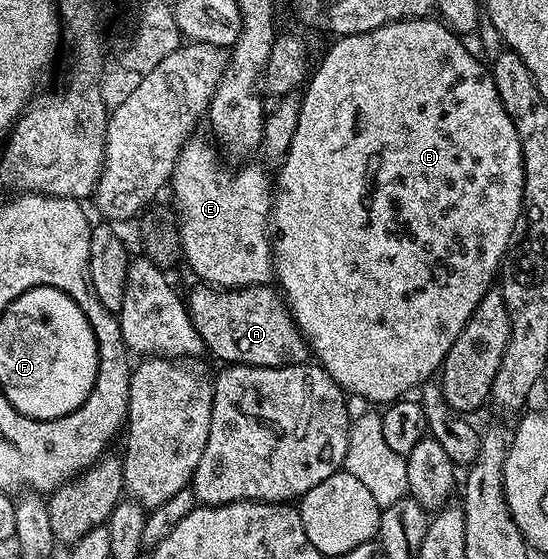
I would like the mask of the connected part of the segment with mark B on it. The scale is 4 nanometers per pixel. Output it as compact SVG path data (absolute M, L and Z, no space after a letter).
M420 17L414 21L396 21L387 27L379 27L370 33L351 35L350 37L334 40L335 43L326 51L325 58L318 65L316 62L315 68L300 94L299 127L295 127L295 139L291 139L291 147L280 162L279 168L281 170L278 171L277 177L275 173L273 212L271 214L271 225L275 230L275 236L272 238L271 244L273 246L273 272L276 284L279 286L279 292L285 298L285 303L289 306L299 331L305 337L305 342L309 344L316 364L325 369L327 375L331 375L331 379L335 379L335 383L340 389L344 389L346 394L353 396L354 393L355 396L362 397L365 401L392 403L402 400L406 395L412 394L409 392L413 388L414 392L440 370L442 363L445 362L447 351L451 351L451 343L455 343L455 339L459 339L459 331L463 331L467 319L471 319L475 307L479 307L479 299L483 299L483 295L487 295L494 288L499 277L501 260L509 252L510 245L514 244L517 226L523 216L521 212L521 204L523 203L523 155L519 147L519 135L515 135L515 123L511 123L511 115L507 115L507 111L499 99L499 91L495 87L495 79L490 66L486 62L484 65L461 41L464 40L454 33L444 21L430 19L429 17Z

